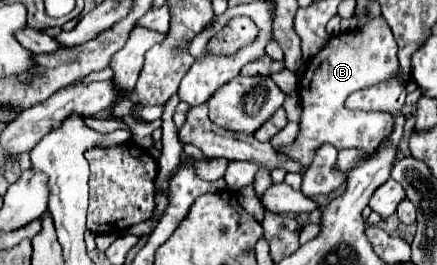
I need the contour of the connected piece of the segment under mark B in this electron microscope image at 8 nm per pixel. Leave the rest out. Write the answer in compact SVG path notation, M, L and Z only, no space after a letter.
M383 18L371 20L361 30L349 30L332 36L327 46L309 60L307 70L299 80L299 96L303 106L299 138L293 146L279 148L279 152L299 160L301 164L311 164L315 148L321 144L333 144L337 150L375 150L393 130L393 116L389 116L389 112L353 112L345 108L345 100L361 88L371 88L373 84L381 84L399 74L401 66L397 64L397 42L393 40L393 32Z

